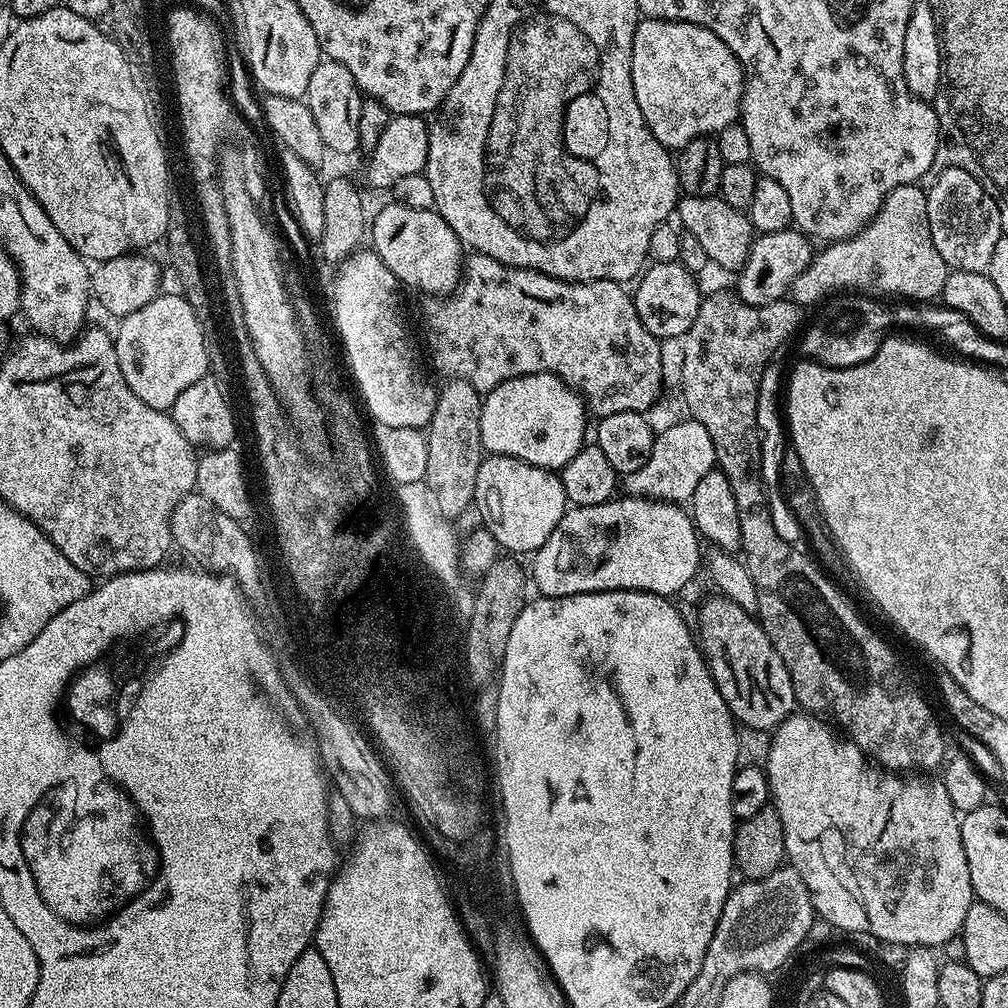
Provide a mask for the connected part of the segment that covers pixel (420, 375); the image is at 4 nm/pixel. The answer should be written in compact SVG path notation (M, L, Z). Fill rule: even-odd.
M357 250L339 265L336 276L336 328L360 387L368 412L385 429L414 427L427 429L434 414L437 389L420 369L408 324L400 313L402 285L371 250Z

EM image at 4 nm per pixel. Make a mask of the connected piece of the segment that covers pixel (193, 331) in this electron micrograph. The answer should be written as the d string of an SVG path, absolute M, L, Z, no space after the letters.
M159 294L140 310L123 317L119 324L120 329L114 332L118 366L122 366L126 386L130 386L146 406L171 410L182 390L209 375L202 326L184 296Z

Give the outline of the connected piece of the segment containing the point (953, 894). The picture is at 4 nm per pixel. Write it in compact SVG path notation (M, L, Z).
M796 710L785 718L770 736L766 761L768 795L771 807L776 809L778 818L782 818L787 863L796 869L802 882L806 882L806 890L810 894L817 917L836 928L841 928L841 933L868 932L888 943L902 943L918 948L935 949L937 946L943 946L948 939L960 935L962 922L966 922L966 910L970 910L974 902L970 866L966 866L966 850L962 850L961 817L950 802L950 794L946 794L943 779L903 780L900 777L903 775L870 762L869 757L865 756L864 751L853 740L837 731L831 723L823 724L820 719L819 715Z

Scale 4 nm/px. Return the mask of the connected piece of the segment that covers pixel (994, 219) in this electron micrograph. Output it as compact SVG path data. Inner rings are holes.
M941 168L935 173L936 181L932 185L927 185L926 191L928 197L926 198L926 214L930 214L930 238L934 238L934 247L938 249L938 254L942 254L942 262L948 264L949 269L958 272L982 272L987 273L990 266L990 258L994 255L994 246L998 246L1000 237L1002 235L1000 230L1000 211L994 199L989 192L978 182L978 178L974 178L974 174L970 174L961 168Z

